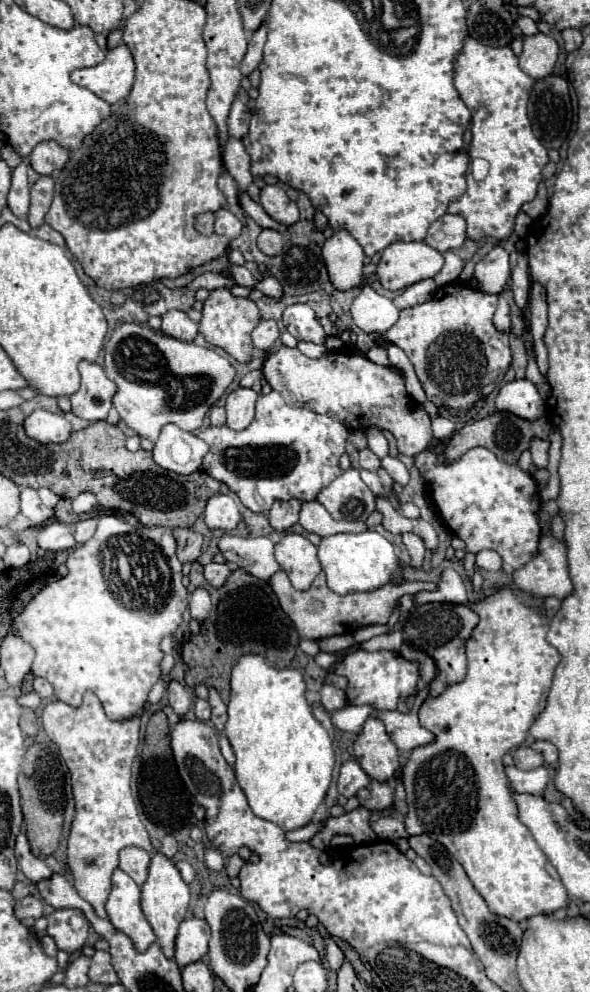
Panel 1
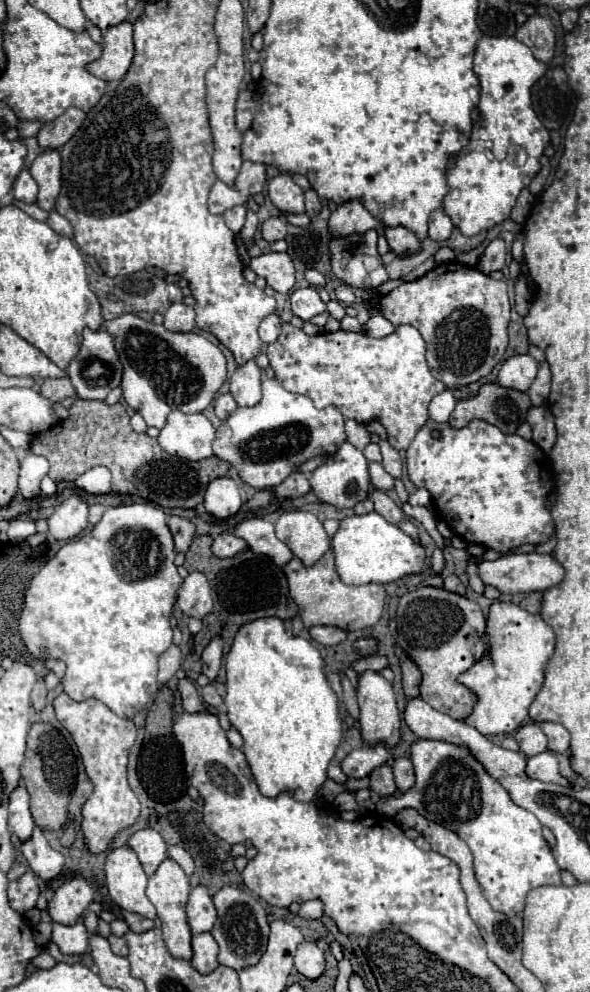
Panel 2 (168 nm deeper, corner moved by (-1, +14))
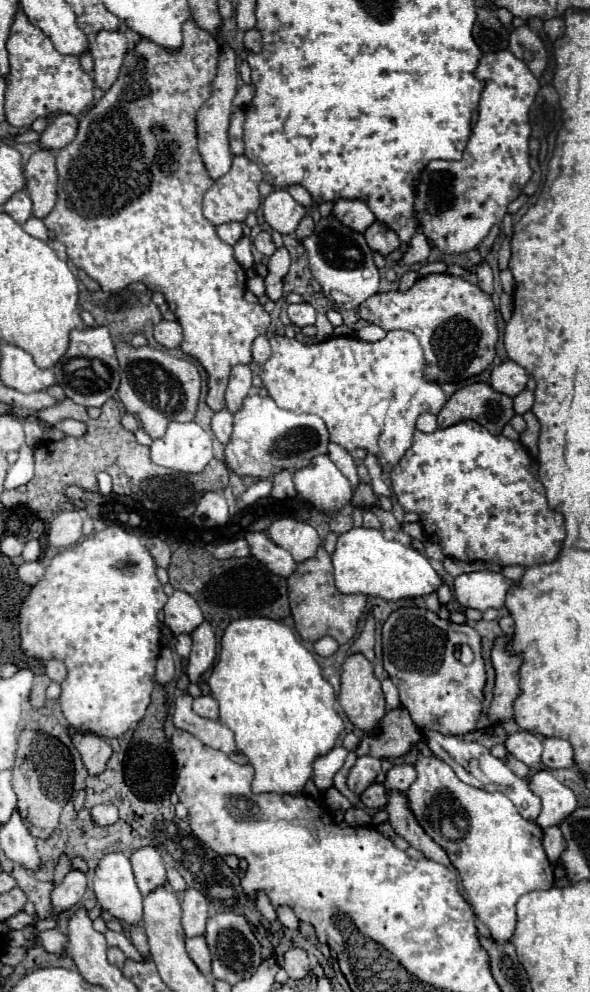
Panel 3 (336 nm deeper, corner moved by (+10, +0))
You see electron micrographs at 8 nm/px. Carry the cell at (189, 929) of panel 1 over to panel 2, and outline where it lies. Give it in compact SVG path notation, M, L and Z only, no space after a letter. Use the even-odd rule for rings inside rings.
M197 886L191 890L189 902L187 902L187 922L193 934L211 932L217 918L217 910L213 906L211 894L205 886Z

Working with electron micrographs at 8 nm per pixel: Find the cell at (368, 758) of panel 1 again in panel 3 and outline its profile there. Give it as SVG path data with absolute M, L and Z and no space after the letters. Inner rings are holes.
M356 652L346 656L344 664L342 664L342 676L340 676L340 706L344 708L346 716L350 718L350 722L364 734L376 734L378 722L382 720L382 716L386 714L386 704L384 704L384 692L380 688L380 680L374 676L374 666L372 662Z

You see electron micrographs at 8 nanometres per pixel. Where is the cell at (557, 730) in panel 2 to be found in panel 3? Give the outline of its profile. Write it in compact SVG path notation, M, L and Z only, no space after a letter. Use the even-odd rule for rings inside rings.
M544 738L542 764L546 768L572 768L574 766L574 748L568 740L562 738Z

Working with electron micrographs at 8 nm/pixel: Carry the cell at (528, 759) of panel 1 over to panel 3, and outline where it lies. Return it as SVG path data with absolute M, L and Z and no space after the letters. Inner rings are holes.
M520 730L516 734L510 734L506 740L506 750L518 758L520 762L524 762L526 766L534 766L540 762L542 756L542 742L536 734Z

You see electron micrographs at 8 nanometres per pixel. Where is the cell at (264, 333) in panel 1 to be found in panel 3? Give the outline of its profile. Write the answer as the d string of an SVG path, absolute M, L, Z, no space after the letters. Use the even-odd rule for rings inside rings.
M258 336L252 344L252 358L256 364L264 364L270 358L270 344L266 336Z

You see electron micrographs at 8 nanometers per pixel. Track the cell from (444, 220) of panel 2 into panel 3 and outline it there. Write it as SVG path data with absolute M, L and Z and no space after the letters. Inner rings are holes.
M416 232L416 234L412 236L412 240L408 242L408 250L404 252L402 262L398 262L398 264L402 264L402 266L412 266L412 264L416 264L416 262L424 262L424 260L428 258L428 254L430 254L430 244L428 244L426 236L424 236L422 232Z

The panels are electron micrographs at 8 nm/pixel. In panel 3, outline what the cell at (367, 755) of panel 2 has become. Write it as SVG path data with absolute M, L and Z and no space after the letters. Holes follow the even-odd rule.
M360 756L348 774L348 788L354 794L362 794L368 786L376 782L378 774L380 774L380 760L372 756Z

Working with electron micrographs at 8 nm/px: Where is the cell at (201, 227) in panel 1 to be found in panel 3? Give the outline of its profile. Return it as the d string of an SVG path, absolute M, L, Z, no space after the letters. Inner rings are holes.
M234 156L230 172L218 178L214 186L204 194L204 216L216 226L226 222L244 222L250 212L256 212L260 208L260 194L258 194L260 182L262 172L252 160L248 160L246 156Z

